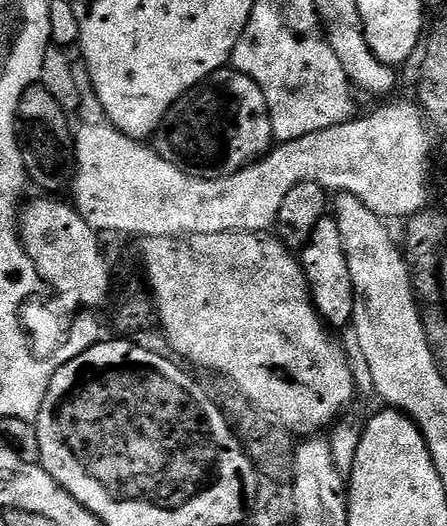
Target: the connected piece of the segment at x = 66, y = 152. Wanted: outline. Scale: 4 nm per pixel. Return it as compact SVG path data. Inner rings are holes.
M34 86L26 89L26 93L22 93L22 101L18 105L18 123L22 128L22 134L19 136L20 152L24 158L24 170L27 178L32 179L41 187L44 193L60 193L60 190L67 188L70 183L69 176L74 171L74 127L68 124L70 119L69 112L62 109L62 105L58 105L58 101L54 101L53 95L46 93L46 89L42 86Z

